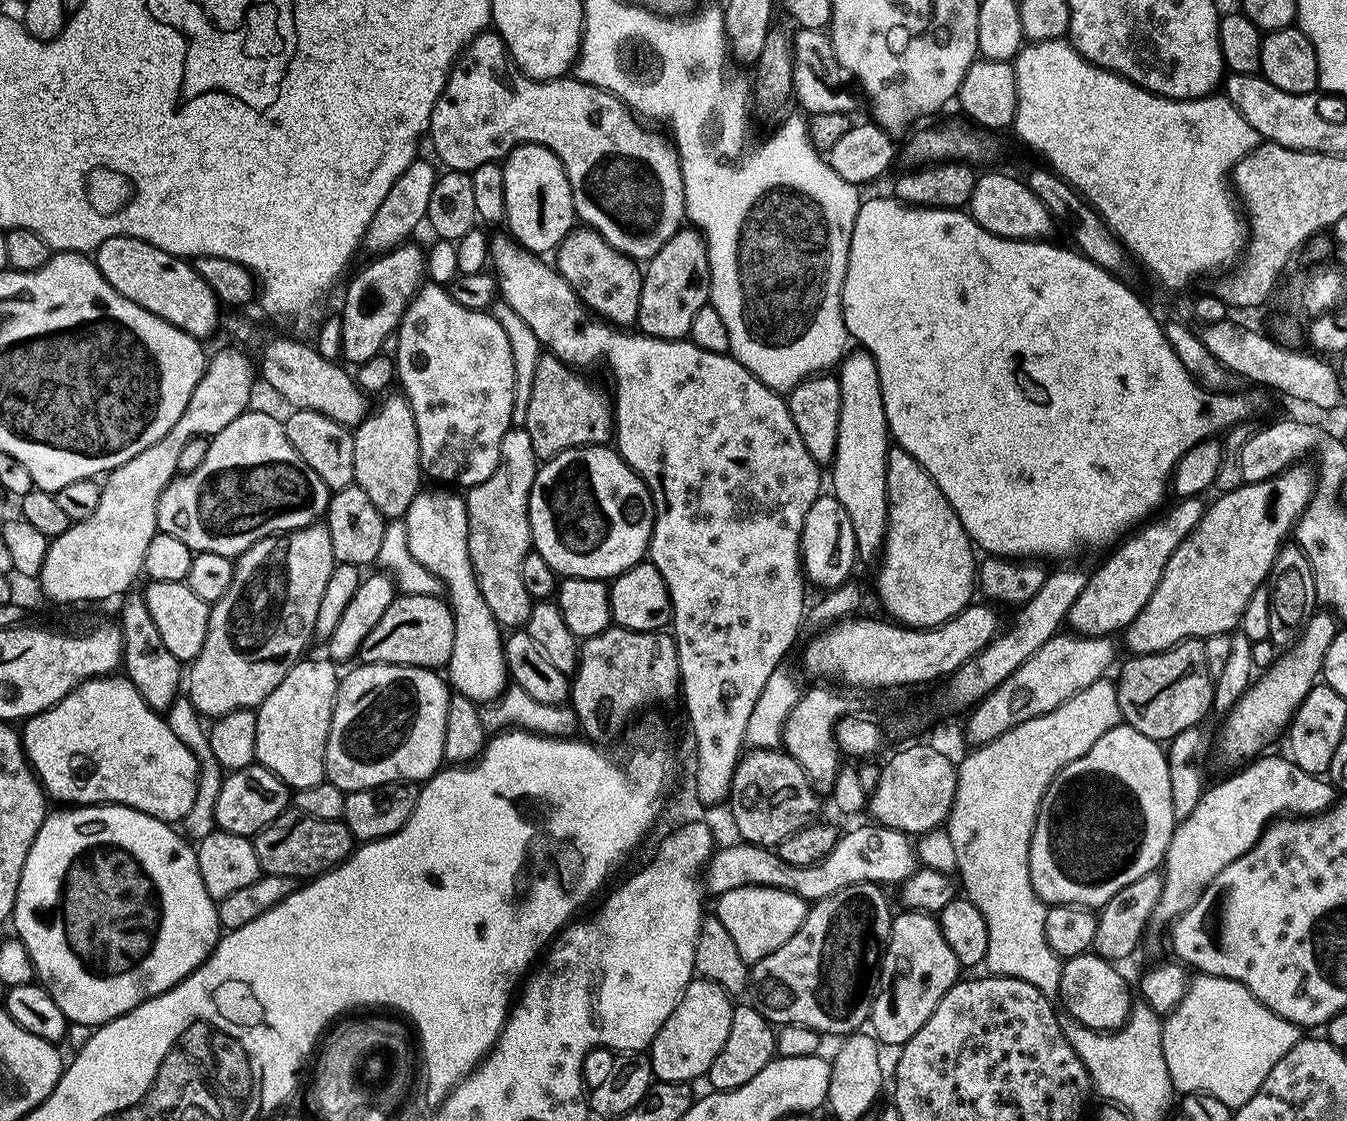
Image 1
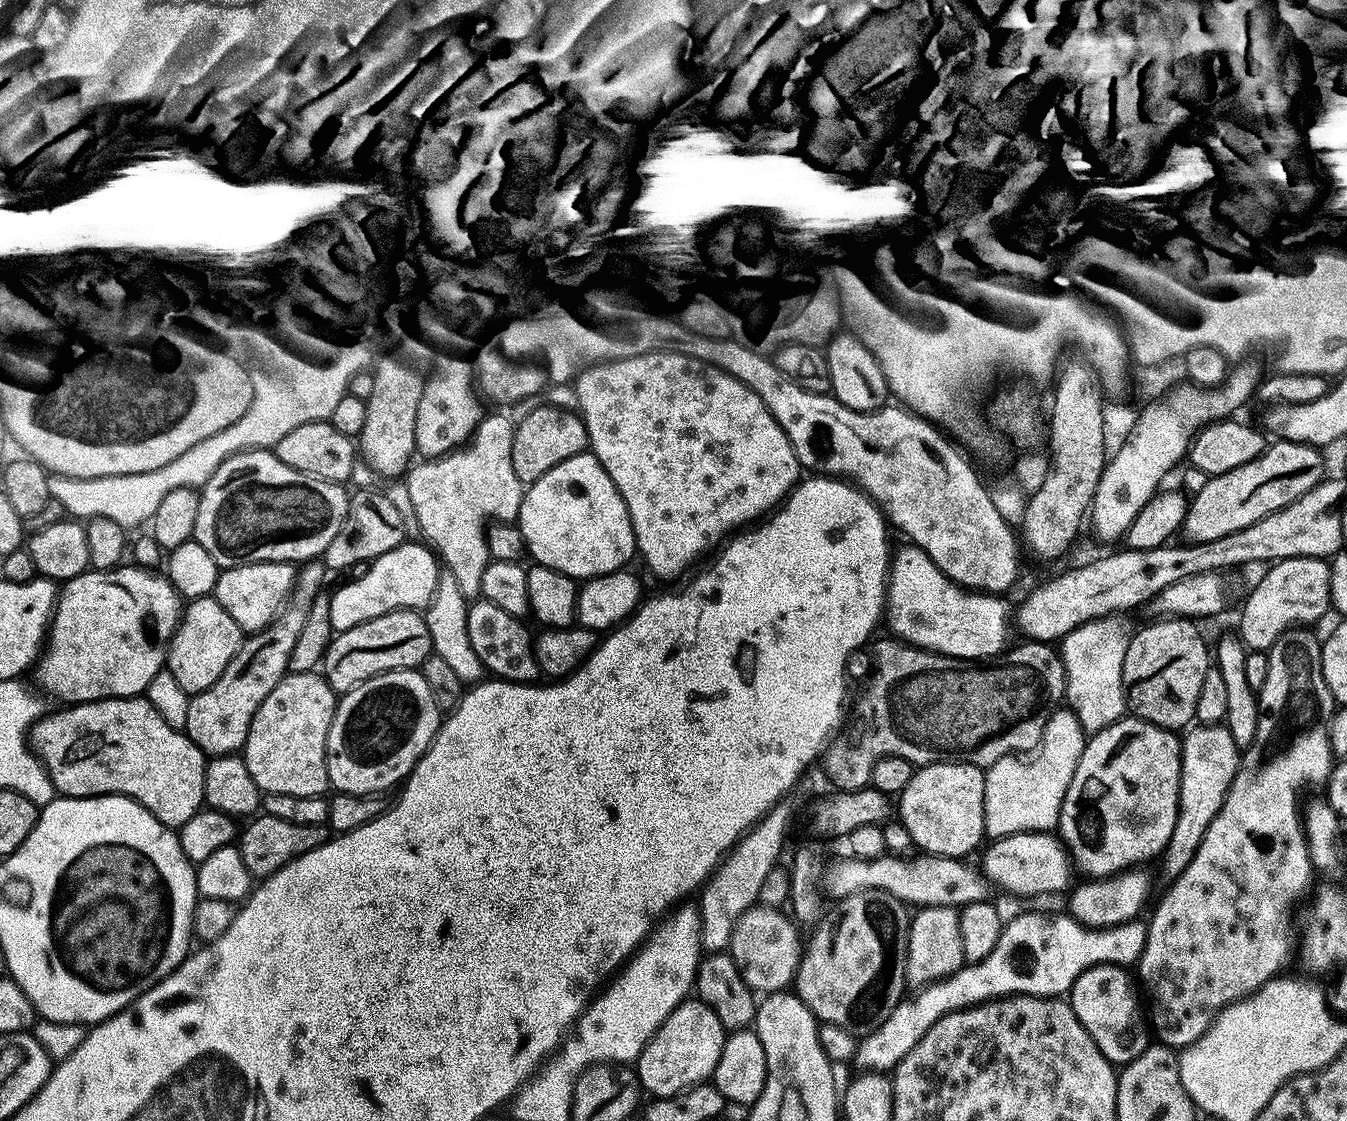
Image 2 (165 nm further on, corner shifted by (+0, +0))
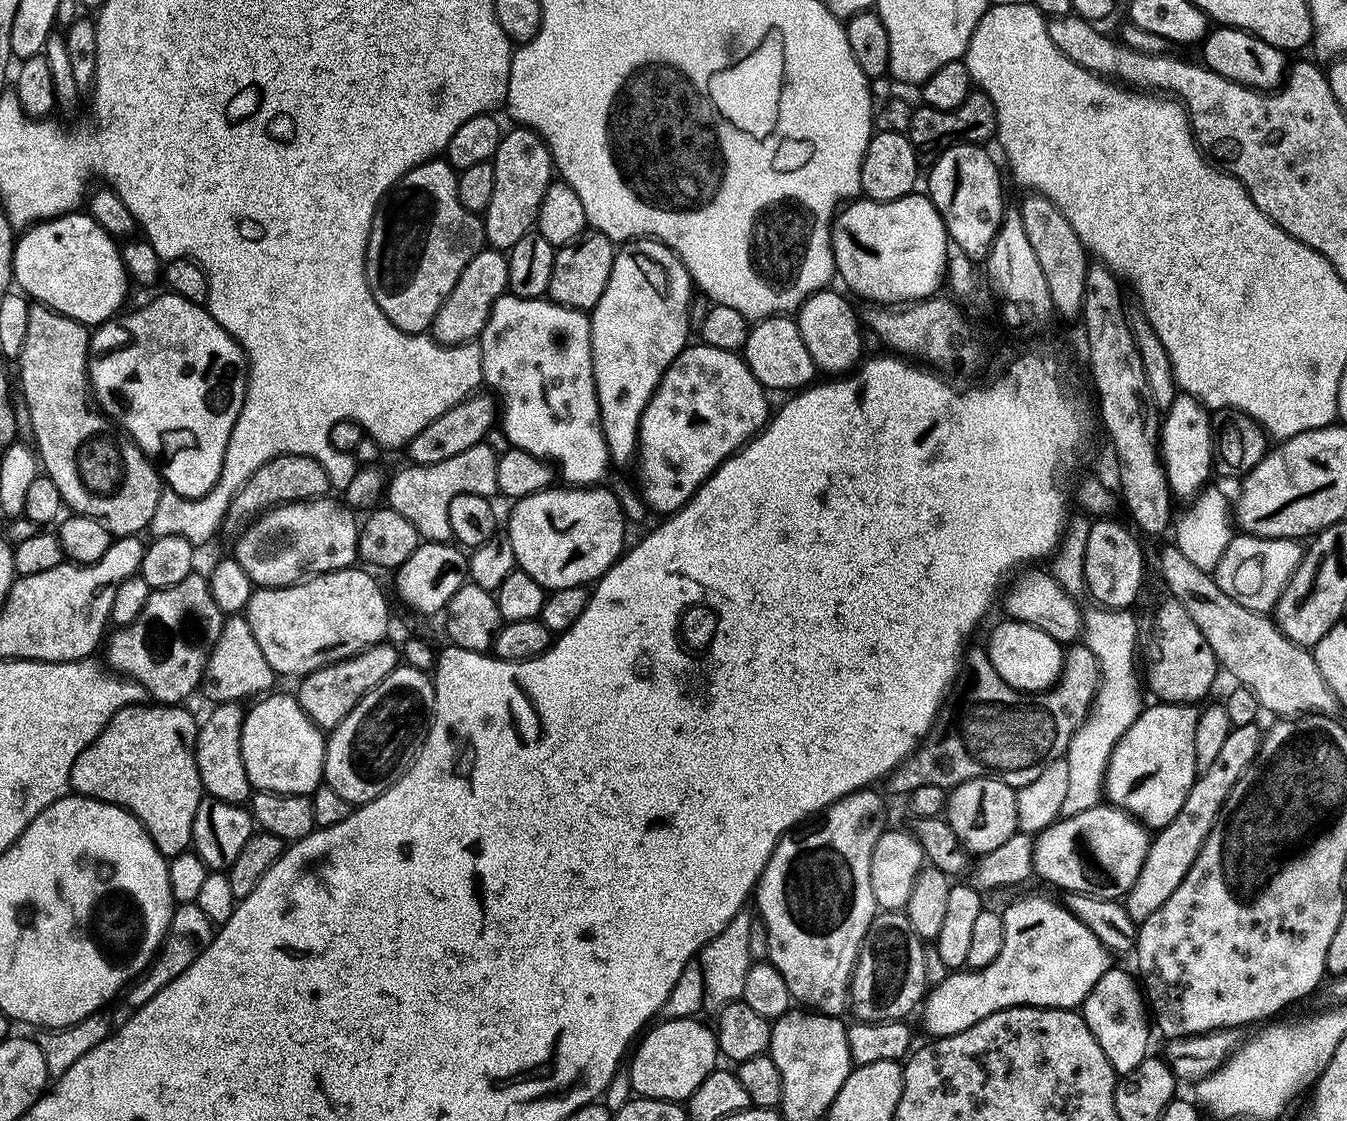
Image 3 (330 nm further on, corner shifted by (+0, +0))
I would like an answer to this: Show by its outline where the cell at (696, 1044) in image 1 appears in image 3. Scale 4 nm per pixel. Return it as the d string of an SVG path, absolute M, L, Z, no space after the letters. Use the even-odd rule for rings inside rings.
M696 1018L665 1020L657 1023L639 1041L635 1049L636 1057L635 1052L631 1057L632 1064L630 1060L632 1091L637 1097L645 1100L686 1102L698 1090L698 1086L702 1086L702 1082L706 1082L706 1078L717 1071L719 1064L716 1063L721 1063L722 1057L716 1033L711 1027L708 1029L699 1022Z

